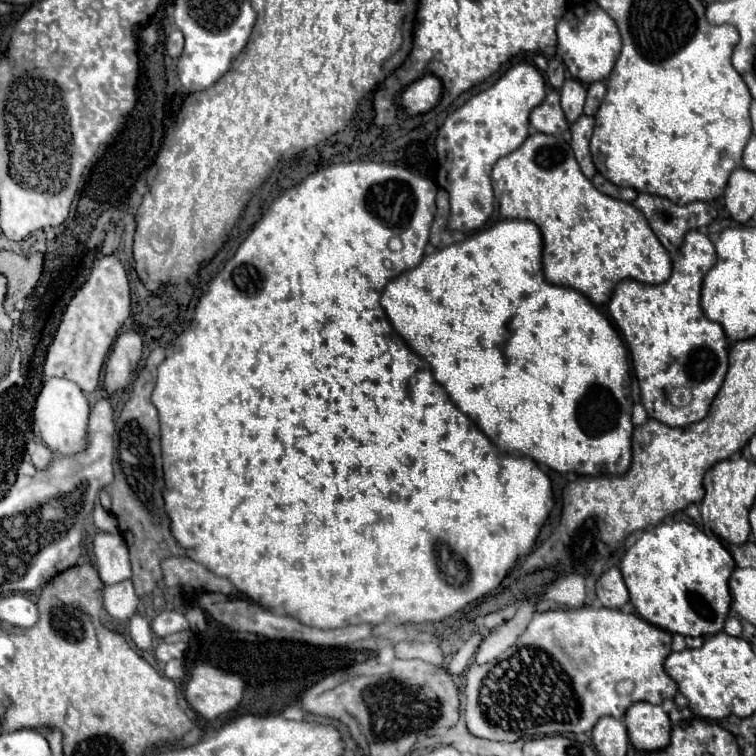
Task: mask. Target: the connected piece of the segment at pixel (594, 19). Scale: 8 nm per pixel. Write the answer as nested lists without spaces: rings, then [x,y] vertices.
[[[585,1],[567,9],[557,25],[557,55],[565,61],[569,73],[581,83],[607,79],[613,63],[621,53],[621,35],[615,21],[593,1]]]

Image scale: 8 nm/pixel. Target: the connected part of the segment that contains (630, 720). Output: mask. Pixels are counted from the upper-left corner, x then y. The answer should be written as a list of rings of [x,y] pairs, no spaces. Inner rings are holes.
[[[633,703],[625,713],[630,744],[639,751],[659,751],[669,743],[669,715],[651,703]]]

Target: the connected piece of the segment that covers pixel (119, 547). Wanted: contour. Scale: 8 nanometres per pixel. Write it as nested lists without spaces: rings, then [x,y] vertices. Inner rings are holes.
[[[97,533],[93,539],[95,565],[103,585],[115,585],[125,579],[131,579],[131,561],[129,551],[121,535]]]

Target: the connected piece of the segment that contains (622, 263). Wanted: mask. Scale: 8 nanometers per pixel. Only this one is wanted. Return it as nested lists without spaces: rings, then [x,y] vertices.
[[[545,133],[529,135],[517,151],[501,157],[495,163],[491,181],[503,217],[529,219],[539,225],[543,233],[543,271],[549,283],[573,287],[599,305],[611,299],[615,285],[623,279],[635,279],[651,285],[669,279],[671,257],[653,235],[651,227],[645,223],[645,215],[641,215],[641,211],[637,211],[627,201],[599,193],[593,183],[581,173],[573,149],[563,137]]]

